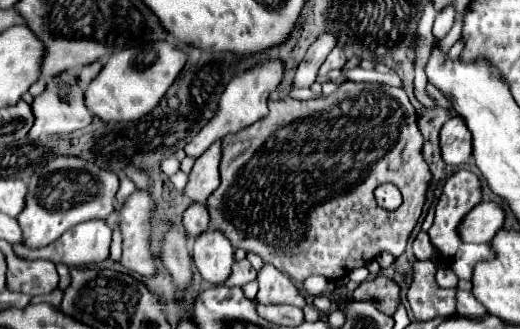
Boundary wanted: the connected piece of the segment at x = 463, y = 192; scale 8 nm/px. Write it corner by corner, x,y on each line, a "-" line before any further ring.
458,171
446,181
442,197
434,207
434,223
428,231
432,245
446,259
450,259
462,243
458,237
458,221
480,203
480,197
480,181
472,171

